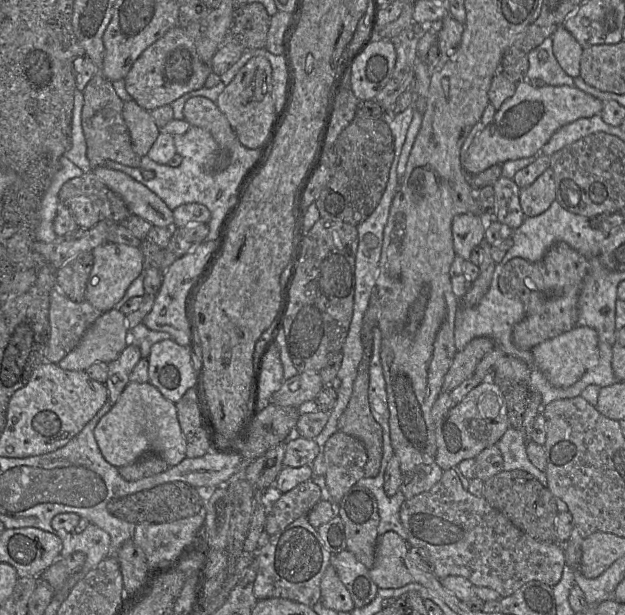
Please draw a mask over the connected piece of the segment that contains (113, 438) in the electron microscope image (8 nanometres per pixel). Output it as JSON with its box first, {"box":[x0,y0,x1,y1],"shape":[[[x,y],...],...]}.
{"box":[94,381,187,468],"shape":[[[130,381],[117,402],[97,423],[94,437],[105,460],[117,468],[131,465],[144,455],[156,454],[169,467],[186,458],[187,440],[180,428],[176,406],[149,382]]]}

